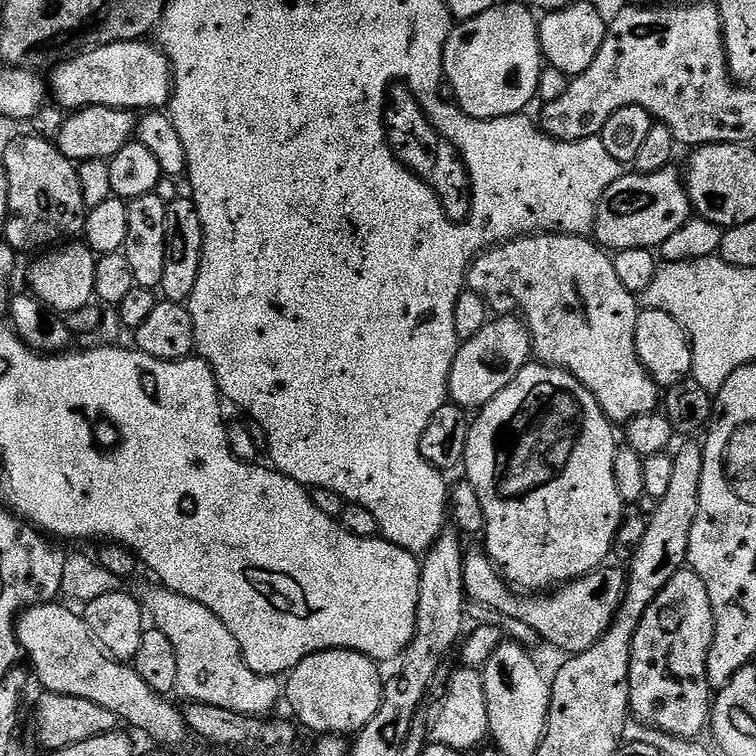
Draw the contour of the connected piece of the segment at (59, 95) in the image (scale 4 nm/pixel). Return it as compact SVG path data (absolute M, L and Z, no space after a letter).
M123 40L117 44L101 44L98 48L89 48L57 63L50 72L51 99L65 110L90 106L163 109L172 99L172 63L155 43L148 43L144 40Z

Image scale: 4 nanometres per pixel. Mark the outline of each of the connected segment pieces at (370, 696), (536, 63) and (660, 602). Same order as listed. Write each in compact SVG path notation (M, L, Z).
M349 648L315 652L287 673L286 704L288 700L291 715L301 729L309 728L315 734L351 737L360 733L370 718L378 714L378 706L382 706L385 677L380 676L380 668L377 661L361 652L351 652Z
M497 2L486 14L457 23L448 36L444 51L444 78L447 87L452 87L455 103L467 116L479 120L493 120L514 116L525 111L531 100L537 99L538 78L542 71L540 51L540 25L538 16L527 3L504 4Z
M682 570L666 582L666 586L650 602L642 622L632 635L632 653L630 662L630 698L628 706L631 715L657 728L670 737L677 736L683 740L695 741L700 731L707 729L712 715L714 689L708 681L708 655L712 649L712 640L716 637L714 610L710 606L710 594L706 582L697 572Z

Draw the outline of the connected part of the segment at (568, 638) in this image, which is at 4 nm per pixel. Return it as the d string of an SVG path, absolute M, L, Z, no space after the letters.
M469 551L464 558L464 590L467 599L481 609L489 608L496 612L497 617L505 616L526 622L526 626L537 632L545 645L553 644L563 654L585 652L598 643L608 633L608 627L618 614L628 589L628 578L623 567L601 566L595 572L587 572L580 579L572 580L547 594L517 594L513 585L500 575L500 569L493 564L487 551L479 551Z

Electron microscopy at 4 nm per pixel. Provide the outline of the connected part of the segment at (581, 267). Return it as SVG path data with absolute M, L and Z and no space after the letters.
M519 236L517 240L508 240L481 252L468 269L466 284L471 292L488 303L493 313L515 313L517 304L519 315L528 325L535 359L572 373L586 390L592 392L592 397L613 425L624 426L642 414L657 411L662 392L636 353L636 323L641 314L641 309L636 308L637 297L622 286L612 262L613 257L587 236Z

